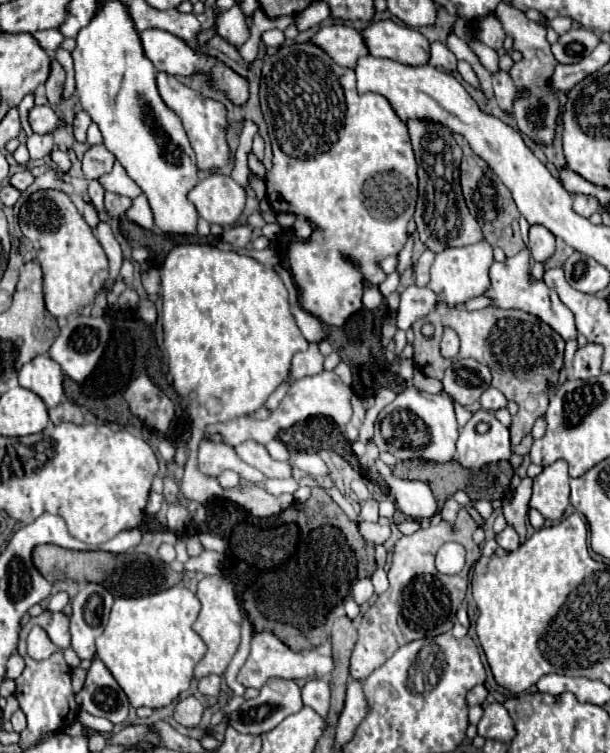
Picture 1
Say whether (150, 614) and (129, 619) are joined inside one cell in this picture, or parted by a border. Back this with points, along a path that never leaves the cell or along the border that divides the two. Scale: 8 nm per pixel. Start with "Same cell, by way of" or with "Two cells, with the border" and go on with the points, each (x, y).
Same cell, by way of (140, 621)

